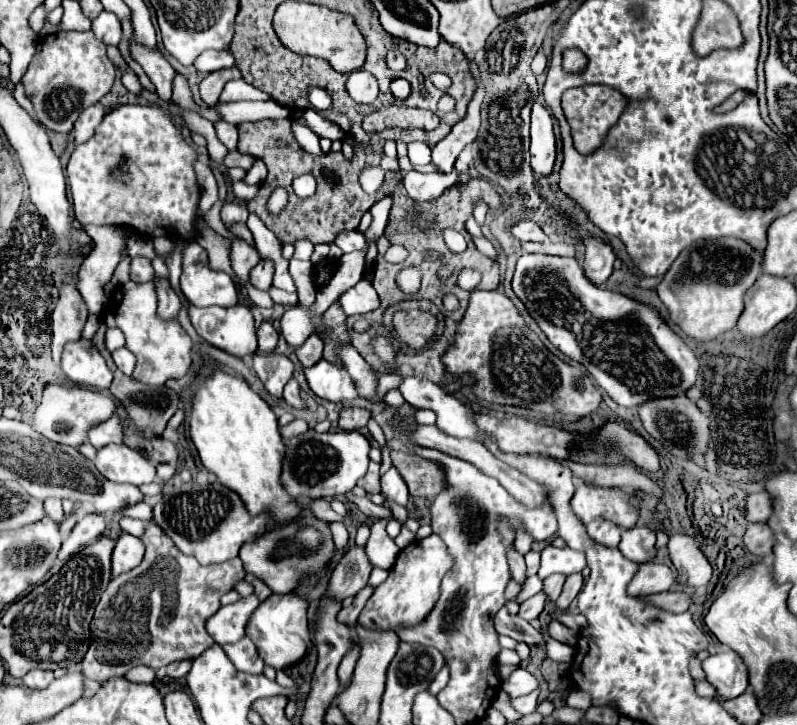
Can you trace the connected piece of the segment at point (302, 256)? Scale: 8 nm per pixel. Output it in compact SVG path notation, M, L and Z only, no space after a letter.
M299 240L294 244L295 251L293 258L299 260L310 260L314 252L314 245L309 240Z

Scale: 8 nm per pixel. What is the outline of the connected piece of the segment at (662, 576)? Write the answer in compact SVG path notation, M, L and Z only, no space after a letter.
M644 562L640 564L638 574L630 582L628 592L632 596L650 596L650 594L668 592L674 586L676 586L676 578L668 566L656 562Z

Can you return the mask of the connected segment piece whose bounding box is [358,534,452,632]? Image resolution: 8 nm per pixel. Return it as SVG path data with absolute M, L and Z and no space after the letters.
M436 534L424 540L414 540L410 546L400 550L396 564L390 568L390 576L374 590L358 618L358 624L368 630L400 632L402 628L412 628L424 622L440 598L440 582L450 568L452 560L446 552L446 544Z

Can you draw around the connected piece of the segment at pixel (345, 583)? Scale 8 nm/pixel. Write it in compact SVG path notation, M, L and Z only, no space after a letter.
M360 546L348 548L340 564L332 572L328 596L332 600L342 602L344 598L358 594L368 584L370 572L372 572L372 564L368 562L364 548Z

